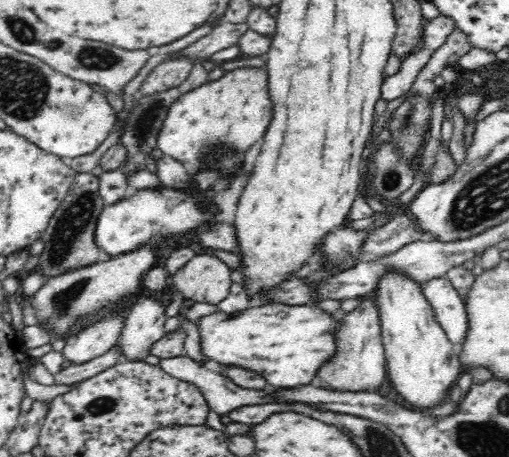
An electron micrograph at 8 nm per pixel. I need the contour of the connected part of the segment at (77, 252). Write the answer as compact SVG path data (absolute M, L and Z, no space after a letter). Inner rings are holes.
M91 172L77 174L70 186L69 194L63 199L49 226L46 227L42 238L45 249L38 256L36 267L46 279L99 261L102 250L95 242L95 230L101 211L104 211L105 207L99 193L99 178Z

